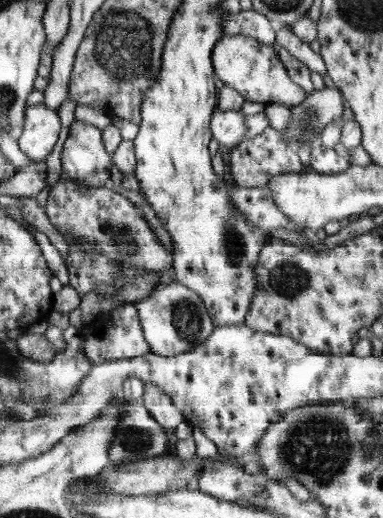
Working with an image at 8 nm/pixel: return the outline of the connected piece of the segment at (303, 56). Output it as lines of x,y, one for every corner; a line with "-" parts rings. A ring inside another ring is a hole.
280,28
276,32
276,42
280,48
284,48
292,58
296,58
300,64
304,64
310,72
316,72
320,76
326,76
326,64
320,54
312,52
306,42
296,38
290,28

